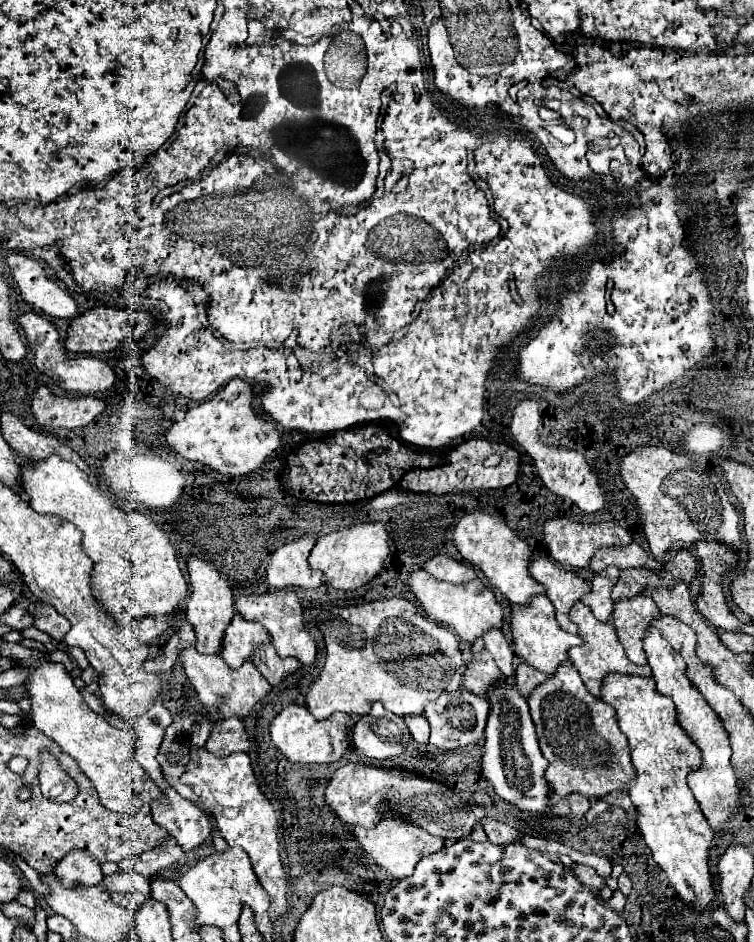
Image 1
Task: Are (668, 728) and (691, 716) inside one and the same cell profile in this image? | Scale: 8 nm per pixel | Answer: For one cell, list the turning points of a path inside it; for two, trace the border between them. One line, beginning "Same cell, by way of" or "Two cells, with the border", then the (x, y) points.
Two cells, with the border (656, 690), (662, 696), (671, 698), (674, 701), (678, 724), (690, 737), (690, 740), (700, 749), (701, 756)

